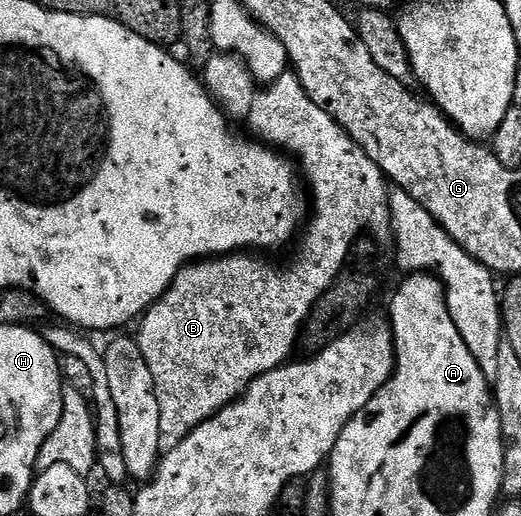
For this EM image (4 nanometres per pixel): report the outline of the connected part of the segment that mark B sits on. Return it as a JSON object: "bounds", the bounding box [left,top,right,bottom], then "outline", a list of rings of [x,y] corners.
{"bounds":[136,70,392,453],"outline":[[[286,70],[275,83],[269,84],[268,89],[259,94],[256,101],[252,101],[248,126],[254,130],[252,135],[255,140],[281,149],[296,160],[301,178],[308,184],[312,214],[305,224],[297,244],[298,252],[286,275],[262,259],[253,259],[250,253],[188,263],[141,320],[142,328],[136,334],[136,342],[144,353],[144,361],[148,361],[148,369],[152,369],[152,381],[160,401],[160,449],[163,453],[176,449],[176,445],[180,445],[188,433],[233,403],[256,377],[275,371],[293,356],[290,354],[294,346],[300,343],[311,309],[335,279],[343,274],[342,266],[346,258],[351,258],[360,236],[369,227],[389,228],[392,223],[386,176],[374,164],[372,157],[364,153],[362,146],[328,112],[312,102],[293,70]]]}

